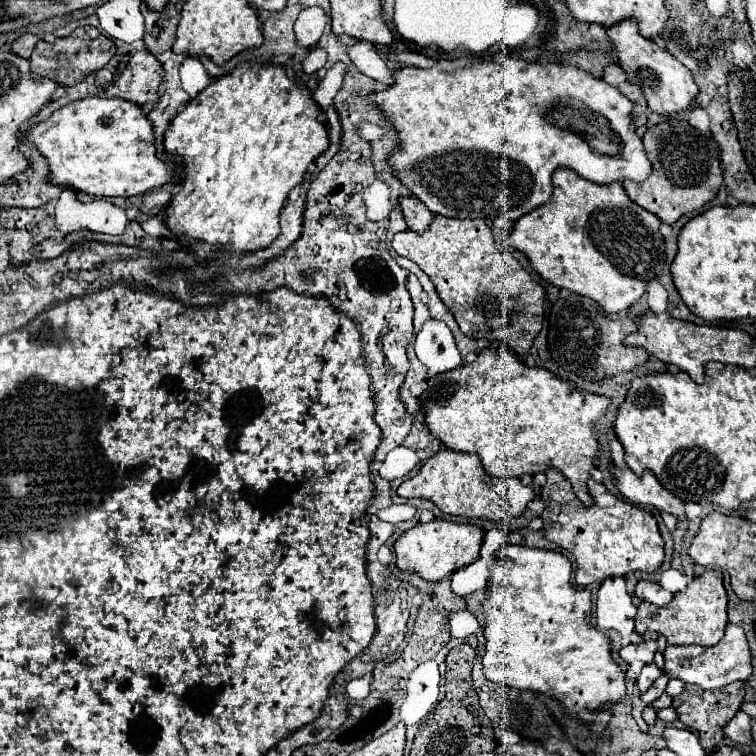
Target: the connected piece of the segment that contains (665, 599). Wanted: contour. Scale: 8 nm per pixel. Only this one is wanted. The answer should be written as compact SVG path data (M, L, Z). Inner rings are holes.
M641 580L635 588L635 594L637 594L637 598L641 598L645 602L651 602L655 606L665 606L673 598L673 594L669 590L665 590L661 584L649 582L649 580Z

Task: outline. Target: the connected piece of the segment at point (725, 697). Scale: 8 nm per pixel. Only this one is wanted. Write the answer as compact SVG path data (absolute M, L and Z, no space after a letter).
M733 682L723 688L715 688L715 690L701 690L701 686L697 684L687 684L683 694L673 698L673 708L677 708L679 720L699 734L703 750L707 754L713 754L713 750L717 750L717 746L725 740L723 728L739 712L743 698L745 698L743 682Z

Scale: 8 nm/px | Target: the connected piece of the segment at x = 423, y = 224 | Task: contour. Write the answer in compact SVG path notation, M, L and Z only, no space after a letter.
M405 196L399 200L399 208L407 220L407 226L413 232L425 232L429 228L429 224L433 222L435 214L429 212L429 208L425 208L425 204L421 204L421 200L417 200L415 196Z

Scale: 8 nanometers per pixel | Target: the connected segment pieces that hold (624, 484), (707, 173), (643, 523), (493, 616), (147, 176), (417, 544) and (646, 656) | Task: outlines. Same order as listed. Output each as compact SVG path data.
M611 466L613 468L613 476L615 476L615 484L619 488L619 492L635 502L635 504L645 504L645 506L653 506L659 512L669 512L673 514L677 520L685 520L685 504L683 500L679 500L677 496L673 496L671 492L667 492L659 480L653 476L653 472L645 472L643 476L637 476L635 472L631 472L629 468L619 468L619 466Z
M667 118L665 122L649 128L643 136L647 158L653 164L651 176L637 184L625 180L627 196L641 208L653 212L667 224L675 224L683 214L703 208L719 190L723 172L719 168L719 144L693 130L685 120Z
M549 470L545 476L547 482L541 488L541 498L547 504L541 512L543 534L549 542L555 542L563 550L571 552L577 562L575 582L579 586L603 582L605 578L625 576L635 570L655 572L661 568L665 550L653 514L619 500L595 480L589 480L589 492L595 504L587 508L577 500L573 488L569 486L569 480L561 472Z
M505 544L493 566L487 596L481 602L485 616L485 656L483 672L489 680L519 688L535 690L557 698L569 716L579 710L603 708L607 702L617 702L625 694L625 674L611 658L611 644L591 622L591 592L571 588L571 562L565 554L543 548L527 548Z
M85 98L69 102L67 106L53 112L45 122L35 124L29 132L29 140L47 158L51 168L49 178L53 184L69 186L93 196L143 196L145 192L171 182L175 174L173 162L163 162L157 158L155 134L149 118L141 114L141 108L137 104L121 98Z
M431 520L427 524L417 524L411 530L407 530L403 536L395 542L395 554L397 554L397 566L407 572L417 572L425 580L441 580L449 576L451 572L459 570L465 564L471 564L479 558L479 548L483 542L485 530L479 526L469 524L457 524L451 520Z
M641 642L641 644L629 644L619 650L619 656L631 664L633 660L639 660L643 664L651 664L653 656L657 652L657 642Z

